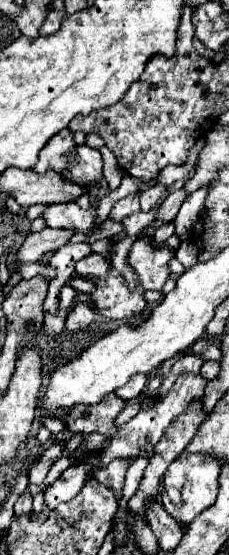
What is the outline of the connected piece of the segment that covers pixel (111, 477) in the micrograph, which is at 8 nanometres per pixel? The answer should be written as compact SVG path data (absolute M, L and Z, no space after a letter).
M113 460L107 464L107 468L99 468L99 472L93 472L93 478L99 480L103 486L113 490L117 502L123 498L123 480L125 480L125 470L127 470L127 460Z

